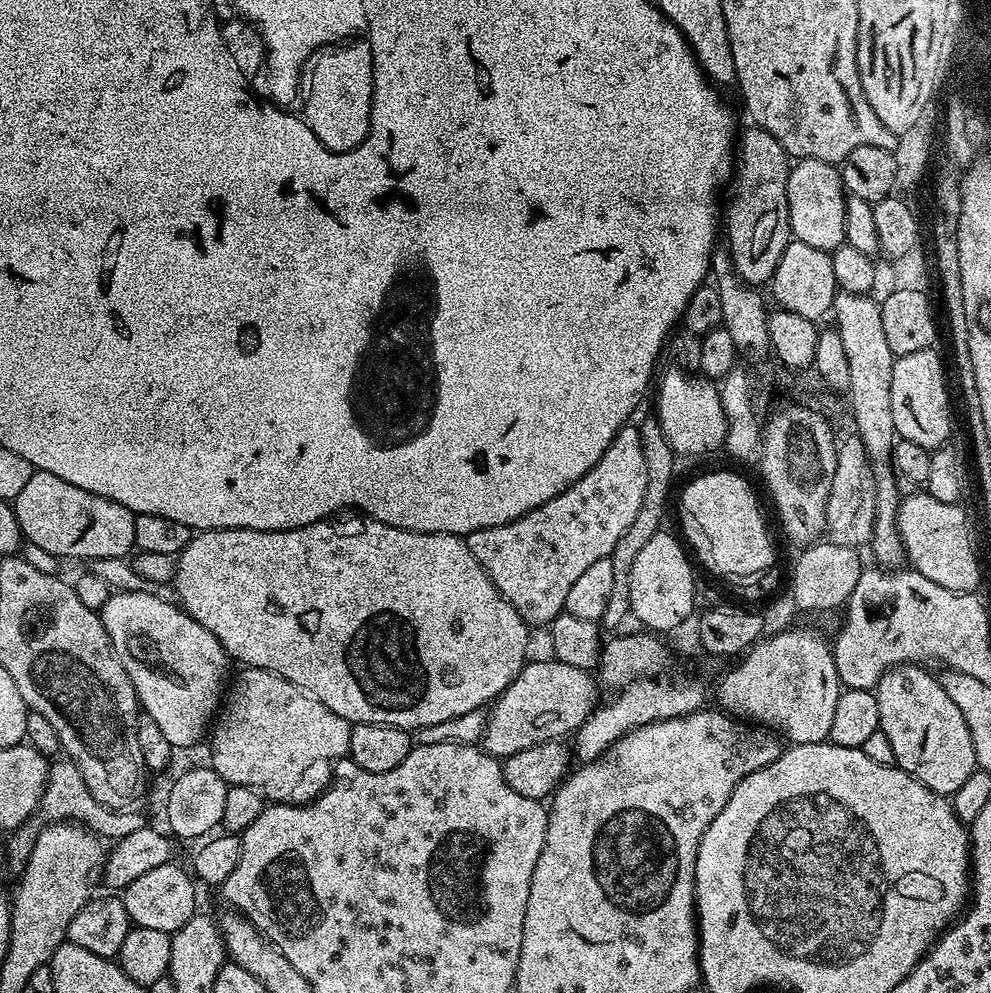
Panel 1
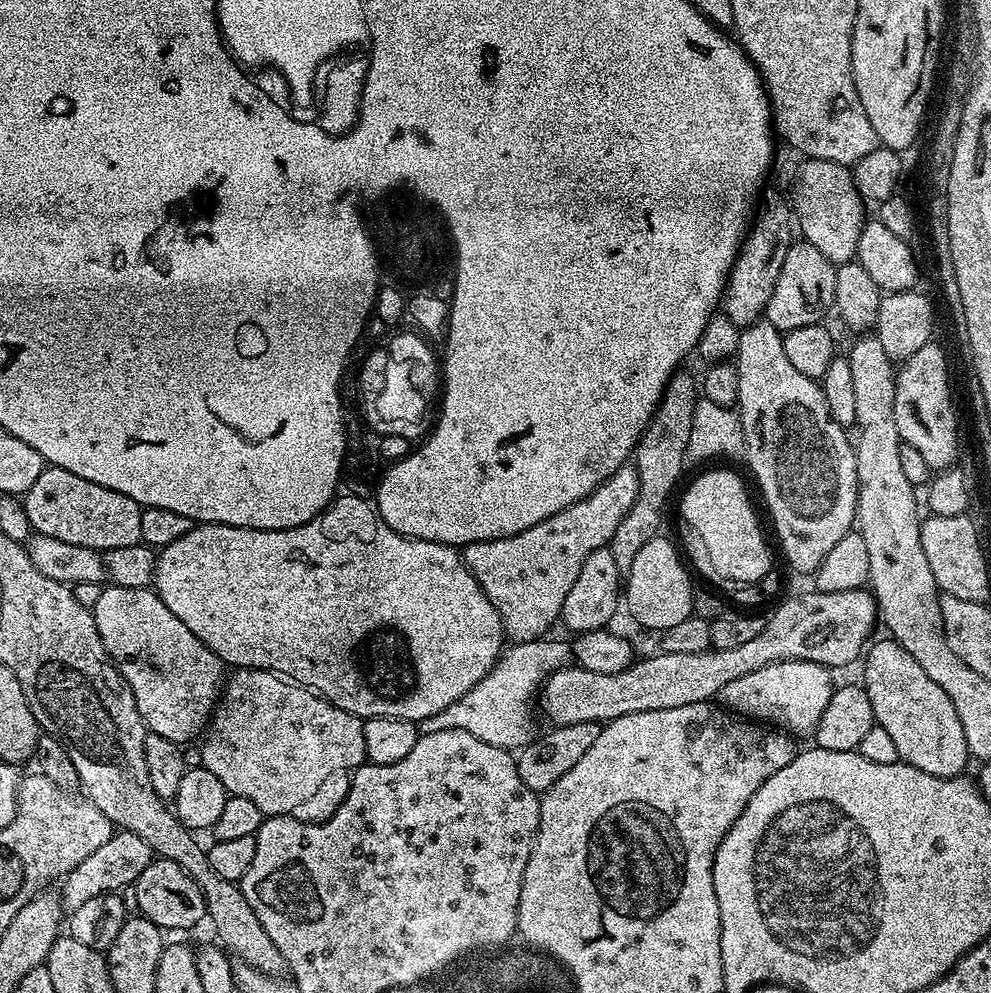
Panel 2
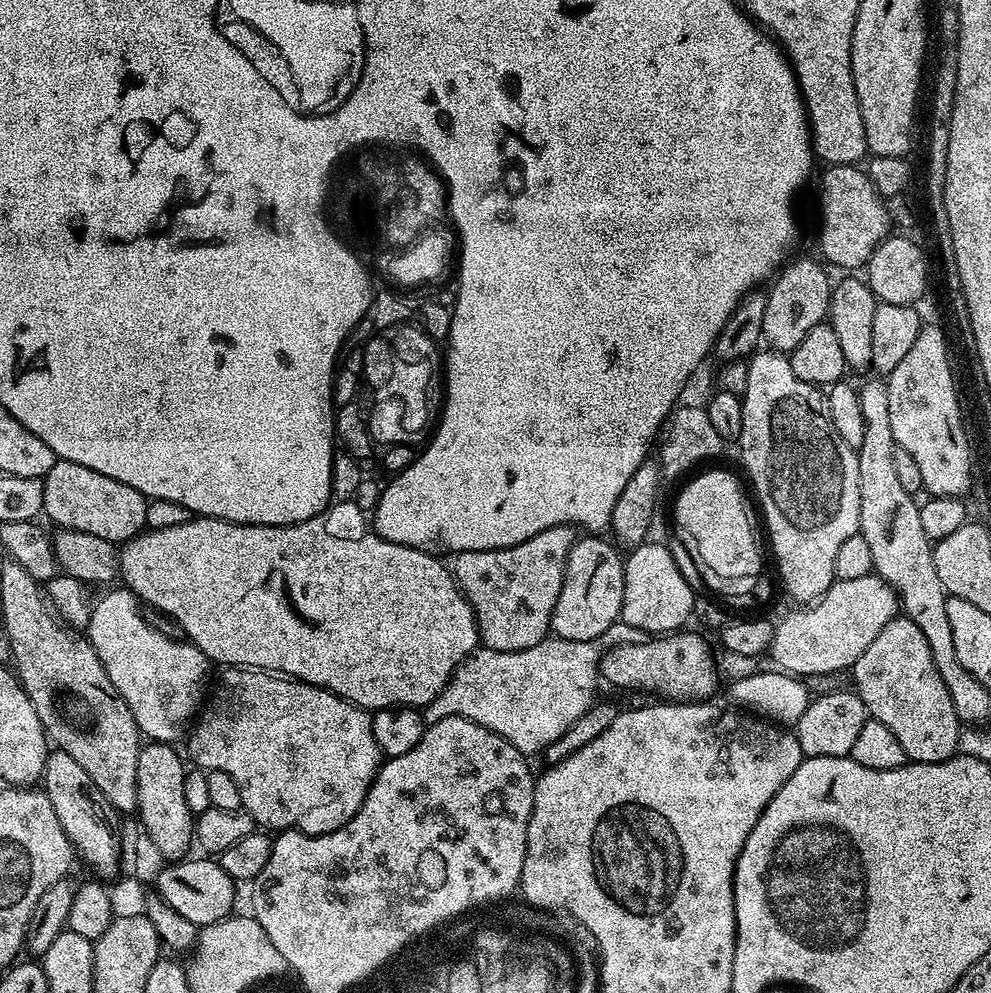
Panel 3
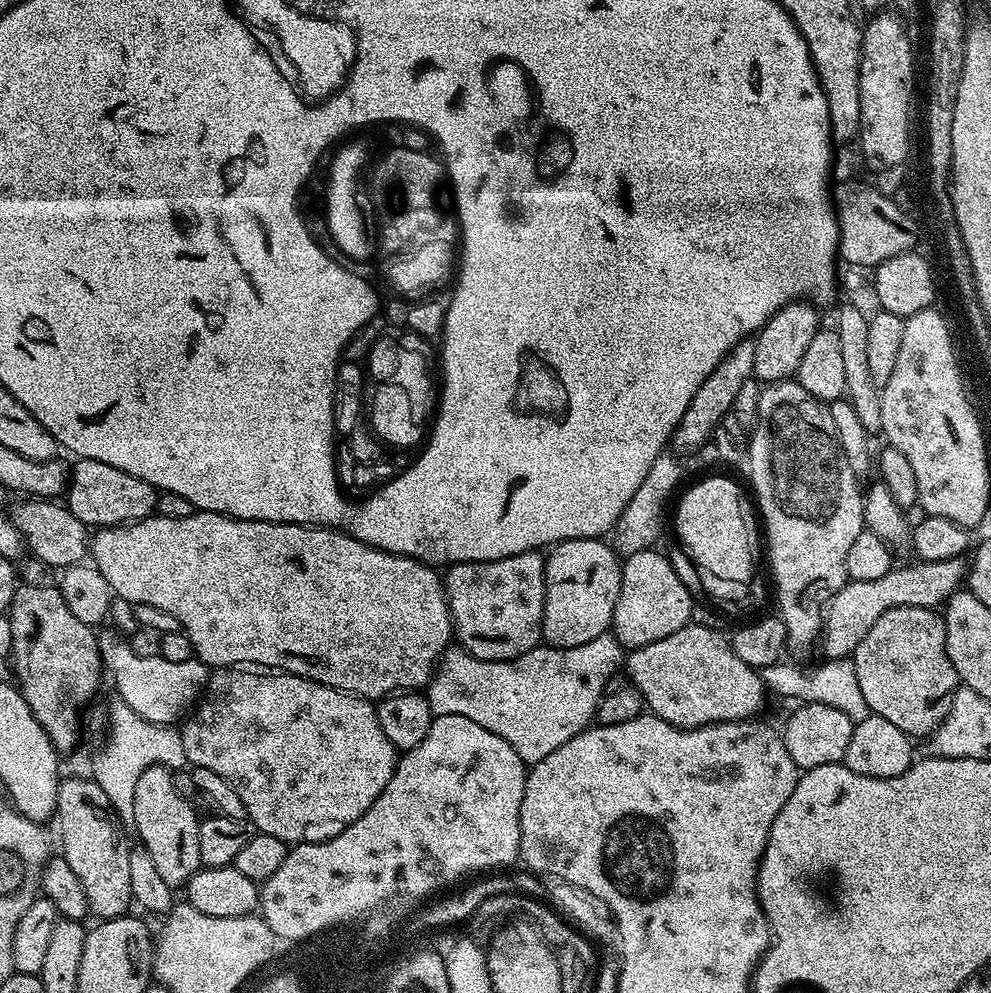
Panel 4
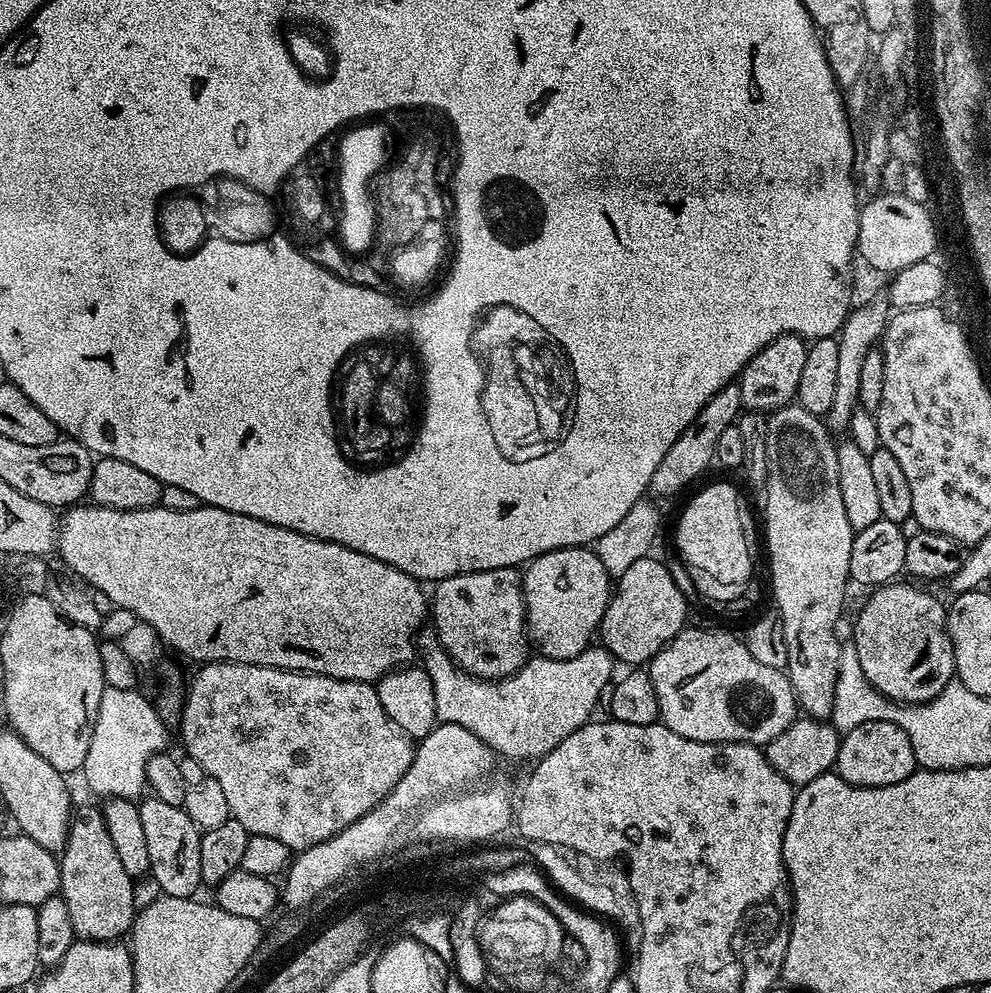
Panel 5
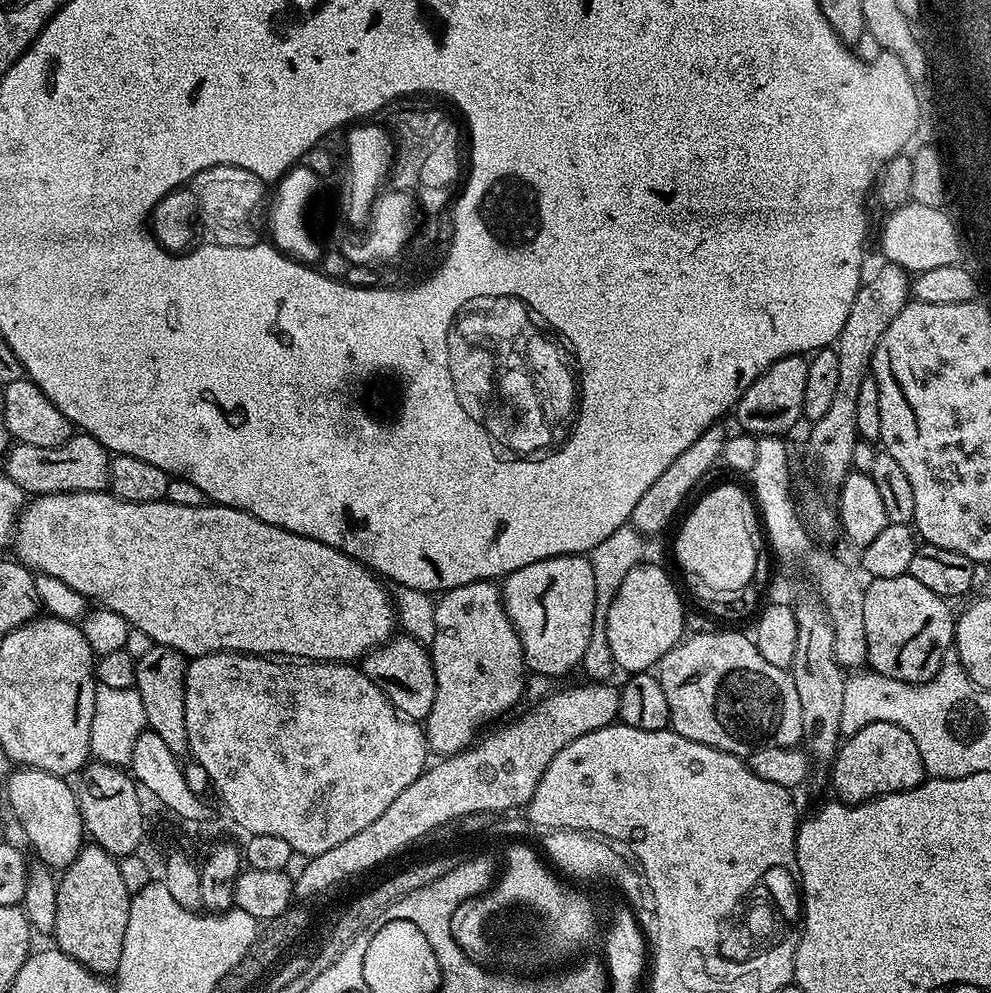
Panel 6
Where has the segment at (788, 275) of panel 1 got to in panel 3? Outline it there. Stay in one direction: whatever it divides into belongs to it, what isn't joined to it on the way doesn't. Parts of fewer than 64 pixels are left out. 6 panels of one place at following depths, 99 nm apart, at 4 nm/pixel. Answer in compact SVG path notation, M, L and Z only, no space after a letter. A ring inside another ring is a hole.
M819 259L794 260L785 263L771 281L772 289L767 289L766 292L766 318L762 318L767 347L781 354L793 352L798 342L802 342L802 338L806 338L806 334L814 330L814 326L825 323L834 287L833 281L828 281L829 269Z

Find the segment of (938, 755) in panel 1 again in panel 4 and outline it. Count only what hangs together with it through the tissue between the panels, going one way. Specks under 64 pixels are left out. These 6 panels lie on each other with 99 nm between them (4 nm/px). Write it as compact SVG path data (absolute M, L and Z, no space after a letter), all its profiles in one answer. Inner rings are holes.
M918 606L886 610L850 657L869 713L886 718L913 738L931 737L946 718L957 690L956 671L946 650L944 618L939 611Z

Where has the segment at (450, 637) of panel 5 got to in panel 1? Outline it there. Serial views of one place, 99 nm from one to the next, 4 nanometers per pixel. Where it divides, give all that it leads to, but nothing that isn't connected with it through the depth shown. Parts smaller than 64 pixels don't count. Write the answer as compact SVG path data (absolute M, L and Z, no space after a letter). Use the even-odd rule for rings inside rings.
M625 426L618 430L614 442L598 458L598 462L578 482L574 482L562 494L550 498L542 506L522 514L514 522L506 522L502 526L490 526L486 530L474 530L466 537L470 546L470 554L478 558L480 565L486 570L490 582L518 610L518 614L529 626L547 626L564 611L566 597L574 586L575 580L594 562L609 559L614 546L618 543L642 507L646 495L647 470L643 453L642 438L639 427Z

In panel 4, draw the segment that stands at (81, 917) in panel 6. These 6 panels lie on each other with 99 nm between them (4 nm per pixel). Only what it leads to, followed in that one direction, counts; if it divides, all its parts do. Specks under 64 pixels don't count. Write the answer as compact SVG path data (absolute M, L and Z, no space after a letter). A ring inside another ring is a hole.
M72 776L69 780L68 777L61 779L54 816L57 821L60 819L59 851L70 866L70 870L74 870L82 890L86 890L89 913L104 920L113 920L115 916L125 915L134 904L130 890L130 844L124 841L125 829L120 823L120 817L116 815L114 806L110 806L110 798L102 794L102 786L98 786L91 778L83 780L80 776Z

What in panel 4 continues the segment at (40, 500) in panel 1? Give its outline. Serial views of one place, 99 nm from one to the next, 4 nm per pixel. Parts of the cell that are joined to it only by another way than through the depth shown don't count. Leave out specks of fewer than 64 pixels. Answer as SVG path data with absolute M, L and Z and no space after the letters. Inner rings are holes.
M77 459L75 463L71 465L68 477L66 507L89 529L134 524L155 513L158 489L150 482L142 482L142 478L134 478L134 474L114 470L114 466L106 466L106 462Z

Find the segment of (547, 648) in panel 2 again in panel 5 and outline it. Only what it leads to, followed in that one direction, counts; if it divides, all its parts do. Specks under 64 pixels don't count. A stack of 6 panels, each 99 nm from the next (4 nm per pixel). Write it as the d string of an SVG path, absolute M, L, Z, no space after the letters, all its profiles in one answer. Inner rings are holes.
M421 631L416 646L419 663L434 682L437 721L466 726L493 752L512 760L535 762L550 754L558 742L593 719L600 695L614 680L614 657L603 646L589 646L582 654L561 660L536 654L513 676L500 680L483 680L462 671L431 631Z

